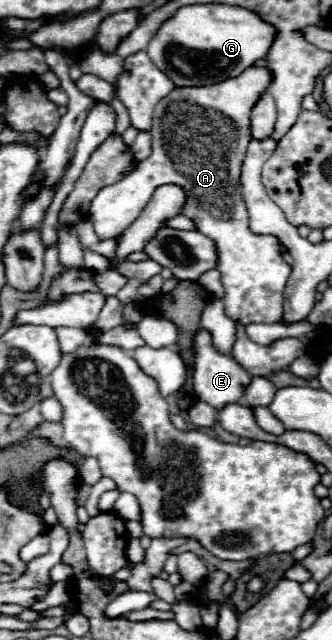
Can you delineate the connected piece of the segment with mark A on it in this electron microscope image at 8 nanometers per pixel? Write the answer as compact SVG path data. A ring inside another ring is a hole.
M251 66L243 74L211 86L175 88L155 106L151 156L119 182L99 190L89 210L97 236L101 240L117 238L141 214L159 186L183 186L187 198L181 214L191 218L195 228L215 242L215 268L225 286L225 310L243 324L283 322L283 290L291 272L291 266L279 254L279 238L259 236L249 230L239 186L241 164L251 140L251 108L269 88L269 82L271 72L267 68Z

